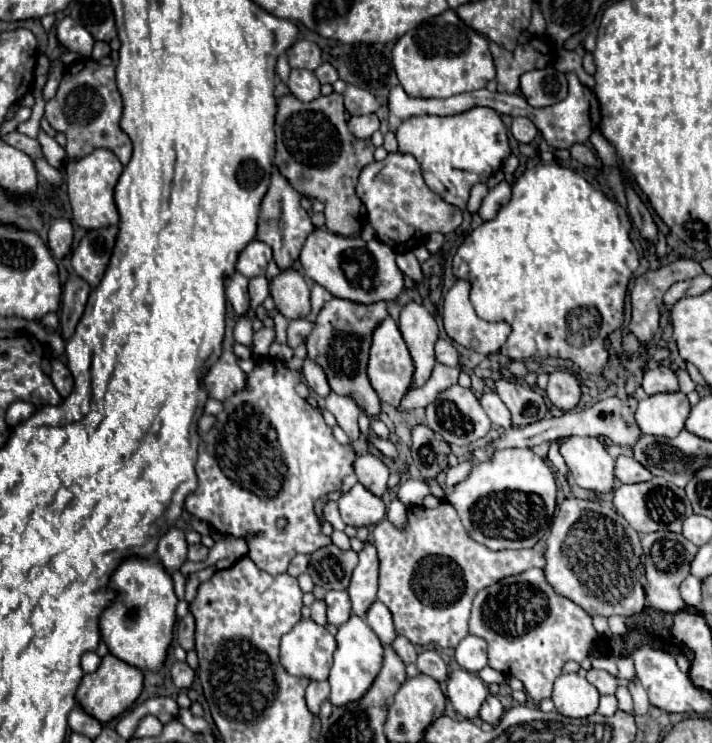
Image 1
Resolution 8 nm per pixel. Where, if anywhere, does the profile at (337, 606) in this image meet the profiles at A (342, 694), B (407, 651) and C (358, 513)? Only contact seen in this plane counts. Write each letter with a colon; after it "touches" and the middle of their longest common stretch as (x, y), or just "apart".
A: touches (345, 621)
B: apart
C: apart

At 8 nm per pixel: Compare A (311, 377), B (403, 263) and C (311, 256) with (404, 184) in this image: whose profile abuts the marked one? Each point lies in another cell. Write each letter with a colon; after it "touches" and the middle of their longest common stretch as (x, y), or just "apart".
A: apart
B: touches (403, 251)
C: touches (386, 243)

